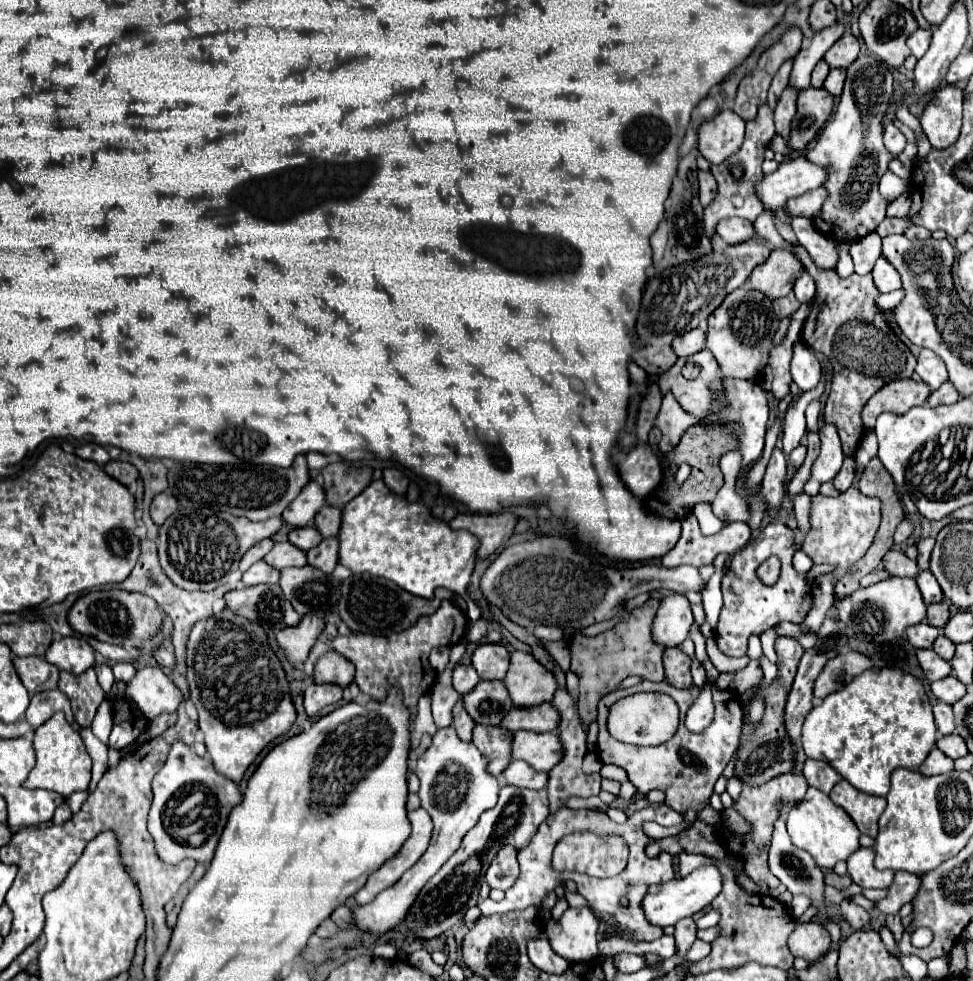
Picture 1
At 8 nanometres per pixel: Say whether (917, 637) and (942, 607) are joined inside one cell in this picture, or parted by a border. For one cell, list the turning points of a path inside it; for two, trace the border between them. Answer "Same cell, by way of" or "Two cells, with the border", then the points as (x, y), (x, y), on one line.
Two cells, with the border (925, 621), (928, 621), (928, 624), (931, 624), (934, 628), (938, 628), (938, 630), (942, 631)

